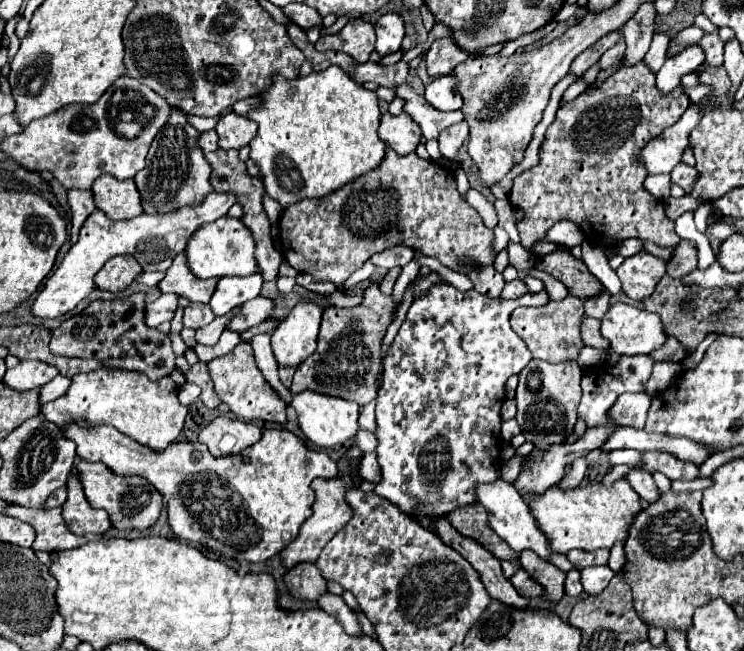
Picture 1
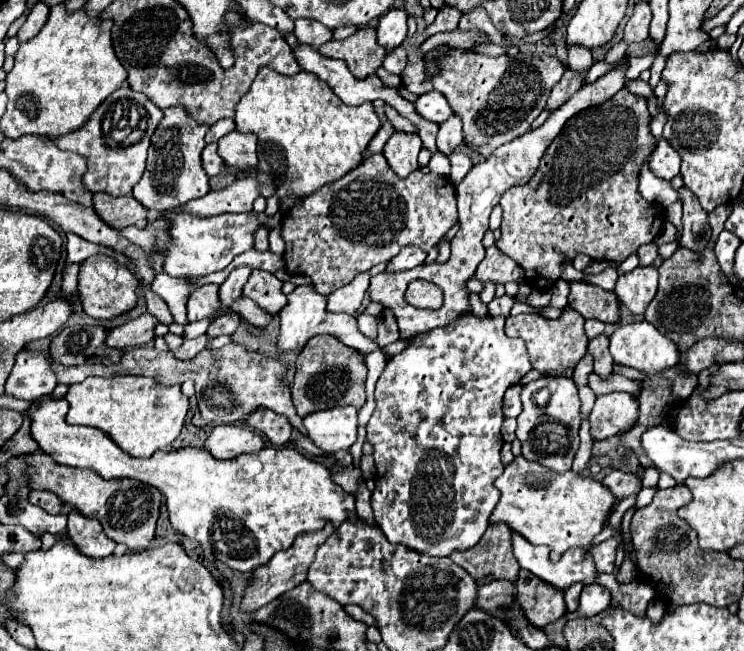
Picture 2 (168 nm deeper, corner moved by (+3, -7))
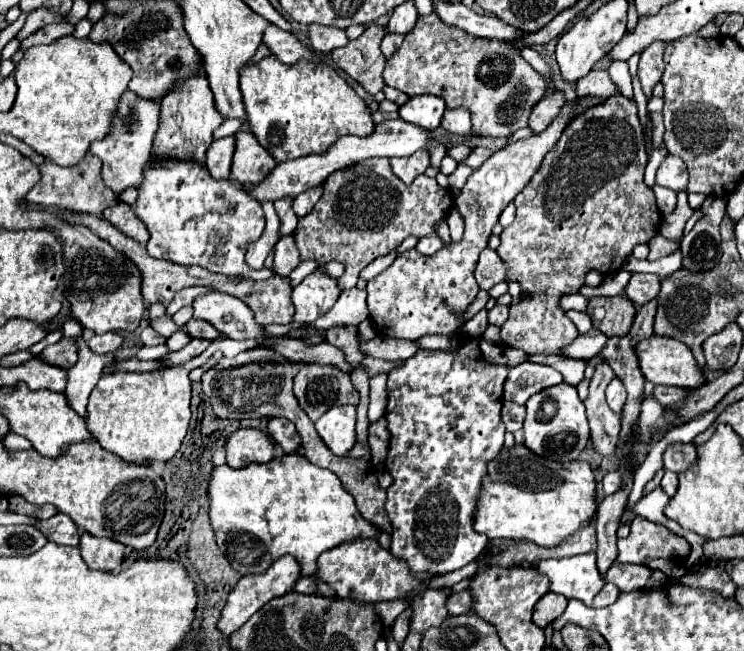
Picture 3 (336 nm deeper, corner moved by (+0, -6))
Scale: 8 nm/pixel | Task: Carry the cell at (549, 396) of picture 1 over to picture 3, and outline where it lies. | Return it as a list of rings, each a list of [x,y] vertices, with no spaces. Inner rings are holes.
[[[563,382],[545,388],[543,392],[531,396],[525,406],[527,406],[527,416],[523,432],[525,432],[525,446],[531,452],[555,462],[573,462],[581,456],[583,448],[589,442],[589,424],[585,418],[585,406],[577,396],[575,386]]]

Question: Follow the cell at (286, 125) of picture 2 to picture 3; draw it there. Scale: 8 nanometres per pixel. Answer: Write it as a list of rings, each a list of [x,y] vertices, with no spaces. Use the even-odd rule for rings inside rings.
[[[267,56],[255,64],[245,64],[241,68],[241,94],[251,132],[277,162],[295,160],[307,154],[323,154],[343,134],[371,134],[375,130],[365,100],[325,62],[299,60],[299,64],[283,64],[275,56]]]

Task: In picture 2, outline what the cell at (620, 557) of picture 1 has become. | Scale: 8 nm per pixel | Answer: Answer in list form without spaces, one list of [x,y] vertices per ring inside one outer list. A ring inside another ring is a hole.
[[[644,487],[640,493],[638,493],[638,497],[636,497],[636,509],[642,509],[642,507],[646,507],[648,503],[652,503],[652,497],[654,497],[654,493],[658,491],[658,487]]]

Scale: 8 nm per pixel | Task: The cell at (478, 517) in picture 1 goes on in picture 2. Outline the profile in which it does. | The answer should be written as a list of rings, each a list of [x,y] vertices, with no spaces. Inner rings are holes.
[[[488,525],[484,537],[464,553],[452,553],[450,559],[466,569],[474,579],[492,575],[494,579],[514,581],[520,567],[510,545],[508,525]]]

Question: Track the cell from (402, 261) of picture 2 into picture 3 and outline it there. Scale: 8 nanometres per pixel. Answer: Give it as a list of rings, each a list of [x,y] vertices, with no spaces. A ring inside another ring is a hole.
[[[431,234],[431,236],[423,236],[419,242],[417,242],[417,252],[421,252],[421,254],[425,254],[425,256],[431,256],[433,252],[437,252],[437,250],[441,250],[445,244],[443,244],[443,240],[437,236],[437,234]]]

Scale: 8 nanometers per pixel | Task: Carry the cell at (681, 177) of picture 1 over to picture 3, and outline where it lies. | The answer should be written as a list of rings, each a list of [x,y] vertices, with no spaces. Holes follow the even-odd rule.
[[[707,198],[701,206],[703,218],[693,226],[693,230],[683,236],[683,268],[689,272],[707,272],[719,264],[719,224],[725,216],[727,198]]]

